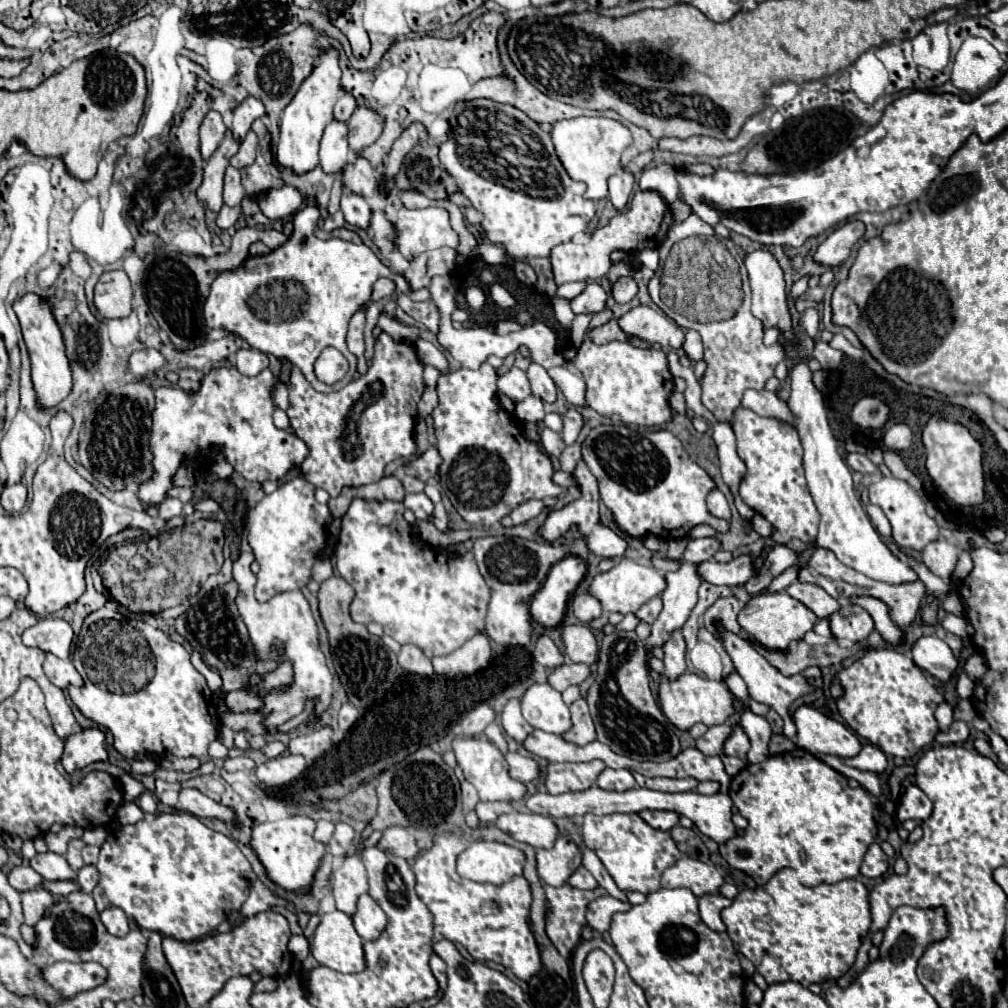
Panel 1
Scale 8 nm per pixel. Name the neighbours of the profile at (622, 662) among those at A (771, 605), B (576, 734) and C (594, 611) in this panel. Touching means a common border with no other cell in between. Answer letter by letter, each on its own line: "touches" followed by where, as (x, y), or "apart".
A: apart
B: touches (591, 717)
C: apart

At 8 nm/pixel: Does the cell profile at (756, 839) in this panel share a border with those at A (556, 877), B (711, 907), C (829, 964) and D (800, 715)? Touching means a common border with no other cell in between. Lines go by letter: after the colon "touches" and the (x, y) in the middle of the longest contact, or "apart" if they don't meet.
A: apart
B: apart
C: touches (805, 884)
D: touches (807, 751)

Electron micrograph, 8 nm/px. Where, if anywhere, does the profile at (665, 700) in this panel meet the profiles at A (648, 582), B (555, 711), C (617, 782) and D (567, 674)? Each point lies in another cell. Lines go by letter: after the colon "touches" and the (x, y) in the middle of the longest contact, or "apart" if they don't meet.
A: apart
B: apart
C: apart
D: apart

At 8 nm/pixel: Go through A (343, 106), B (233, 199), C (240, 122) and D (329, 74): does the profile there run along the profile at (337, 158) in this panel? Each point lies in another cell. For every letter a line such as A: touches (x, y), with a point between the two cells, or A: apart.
A: touches (340, 120)
B: apart
C: apart
D: touches (321, 139)

